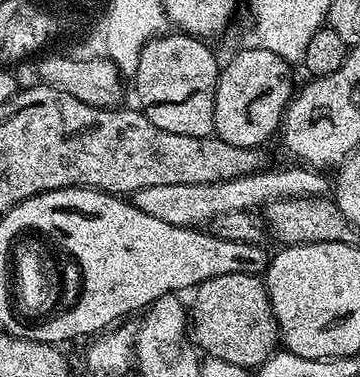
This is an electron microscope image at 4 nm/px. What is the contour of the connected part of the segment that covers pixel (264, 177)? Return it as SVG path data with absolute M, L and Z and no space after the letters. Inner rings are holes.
M293 165L295 166L279 170L265 168L249 176L203 185L153 185L136 190L131 196L131 201L149 216L154 216L174 226L195 228L207 224L219 214L259 208L277 199L300 198L307 195L326 197L330 193L330 179L327 180L322 175L324 174L322 171L307 166Z

